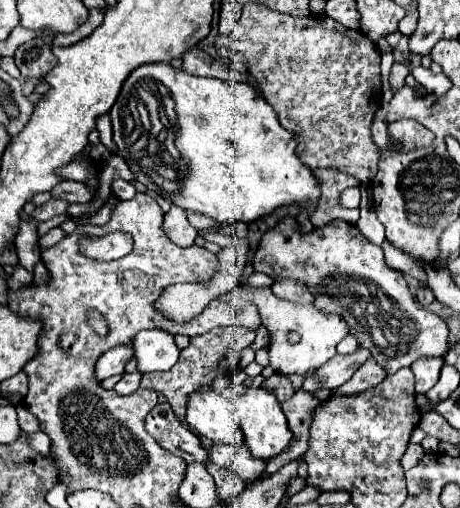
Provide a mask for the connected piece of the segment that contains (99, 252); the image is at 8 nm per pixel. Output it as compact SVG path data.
M113 233L107 237L99 237L99 239L81 237L81 251L87 257L103 259L103 261L111 261L111 259L119 259L127 255L131 245L133 245L131 237L125 233Z

